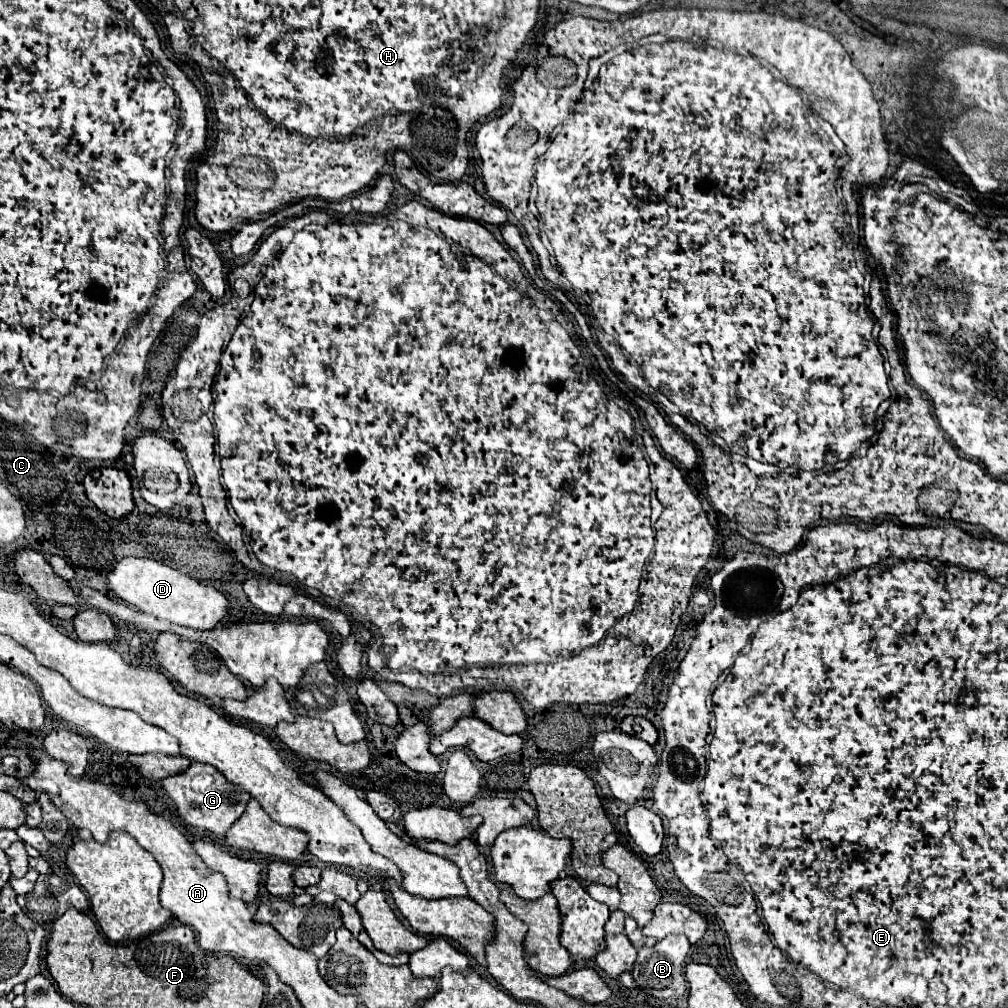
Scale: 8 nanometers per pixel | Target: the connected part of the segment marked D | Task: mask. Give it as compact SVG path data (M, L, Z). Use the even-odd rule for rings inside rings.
M125 557L121 559L109 573L107 577L109 581L109 589L121 597L125 603L137 607L139 611L147 613L147 615L155 615L157 619L167 619L171 623L177 623L177 625L185 625L185 627L191 627L191 629L199 629L199 631L211 631L215 629L219 623L223 623L223 619L229 615L229 601L223 593L219 593L215 587L211 585L203 585L191 577L187 577L185 573L177 571L177 569L171 569L159 561L153 561L153 559L143 559L143 557Z

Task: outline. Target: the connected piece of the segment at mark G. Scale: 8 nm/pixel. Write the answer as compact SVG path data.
M191 763L187 771L161 779L161 787L167 791L167 795L177 807L179 817L185 823L197 829L207 829L215 835L225 835L227 827L231 827L235 819L241 817L247 807L247 801L251 799L241 787L231 785L215 767L203 763Z

